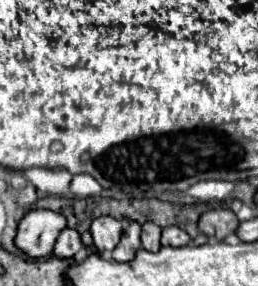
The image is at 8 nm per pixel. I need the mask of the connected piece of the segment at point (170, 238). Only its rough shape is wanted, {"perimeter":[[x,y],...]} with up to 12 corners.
{"perimeter":[[178,226],[162,230],[162,246],[186,246],[190,236]]}

